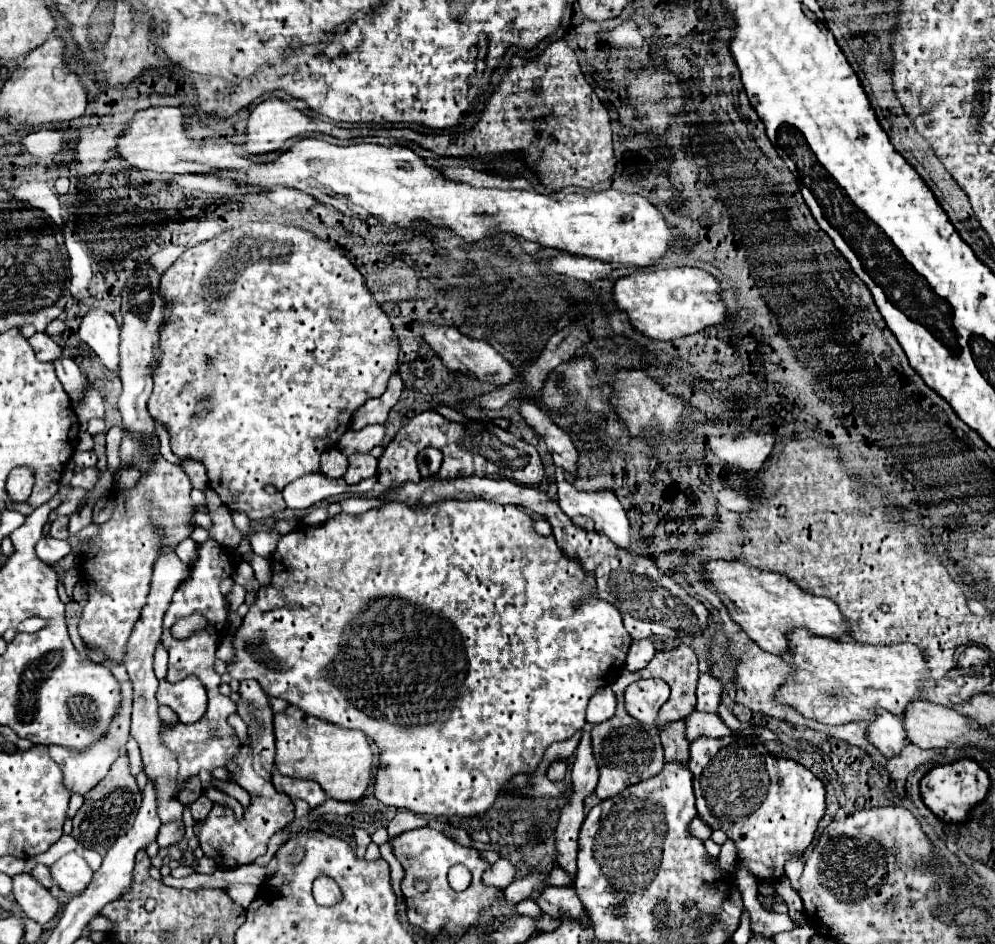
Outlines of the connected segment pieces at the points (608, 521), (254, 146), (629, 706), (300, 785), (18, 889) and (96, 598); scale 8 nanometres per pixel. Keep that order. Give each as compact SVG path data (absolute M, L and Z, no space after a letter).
M557 467L555 471L555 479L557 479L557 487L559 487L559 507L563 509L563 513L567 517L577 517L577 515L585 515L591 517L595 521L595 531L603 537L609 537L619 549L629 551L629 519L625 515L625 509L621 507L621 503L617 501L617 497L611 491L577 491L569 481L565 481L565 473L561 467Z
M269 97L269 99L261 101L251 111L251 117L249 117L249 123L247 123L245 153L247 155L261 155L261 153L269 153L269 151L279 151L281 143L285 143L287 139L291 139L299 133L305 133L305 131L317 131L317 133L325 133L325 135L345 139L345 129L339 129L333 123L311 123L309 115L303 115L299 109L293 109L287 101L283 101L279 97Z
M661 679L635 681L625 691L625 709L641 723L659 725L659 707L669 699L669 689Z
M273 769L273 787L279 793L285 793L289 797L297 797L307 801L311 807L321 805L327 795L323 793L323 789L319 787L319 783L315 781L307 781L307 779L293 779L293 777L285 777L281 775L277 769Z
M17 873L13 877L13 897L25 915L41 925L49 923L59 909L59 899L43 887L31 873Z
M155 453L153 459L149 461L149 469L141 473L139 481L131 489L115 489L113 497L113 513L109 521L97 525L99 533L89 539L85 551L93 551L91 557L81 561L81 567L89 567L89 575L83 575L83 583L87 583L87 603L83 607L81 619L79 619L79 635L83 643L89 649L101 651L107 655L107 661L117 661L123 663L125 647L129 641L129 635L139 621L141 609L147 603L149 587L151 587L151 573L153 565L161 555L161 549L169 547L175 549L183 539L191 537L195 525L193 525L193 515L195 515L195 505L191 501L191 483L189 477L183 473L179 465L173 465L163 459L161 453Z

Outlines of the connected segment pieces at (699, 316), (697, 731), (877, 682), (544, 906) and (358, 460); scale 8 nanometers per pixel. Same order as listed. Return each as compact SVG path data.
M699 267L633 271L615 283L613 295L619 309L629 313L631 323L653 339L677 339L711 325L723 325L727 319L727 303L721 299L719 281Z
M693 711L689 717L685 717L687 721L687 731L685 731L685 737L689 741L693 739L699 739L699 737L727 737L731 735L733 731L721 721L719 715L715 713L699 713L699 711Z
M793 631L791 635L791 665L795 671L795 679L779 691L779 701L795 707L807 719L815 719L827 725L843 725L851 721L873 721L881 709L891 711L899 719L903 719L905 707L913 701L919 701L919 693L925 691L925 683L931 677L927 667L927 655L917 645L887 645L887 647L871 647L855 641L833 641L819 639L809 631Z
M547 885L537 901L543 913L553 919L579 919L583 915L583 903L573 889Z
M353 453L349 455L349 469L345 473L347 483L359 483L361 479L377 475L377 459L371 453Z

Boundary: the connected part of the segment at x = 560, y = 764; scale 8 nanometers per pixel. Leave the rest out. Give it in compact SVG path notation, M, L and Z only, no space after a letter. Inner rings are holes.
M553 761L547 769L547 779L549 781L561 781L565 777L567 771L567 763L565 761Z

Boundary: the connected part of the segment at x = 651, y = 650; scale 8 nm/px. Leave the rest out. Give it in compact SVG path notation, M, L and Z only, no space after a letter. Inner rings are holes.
M643 639L643 641L633 641L627 661L625 661L625 669L629 671L639 671L643 669L655 655L655 647L651 639Z

